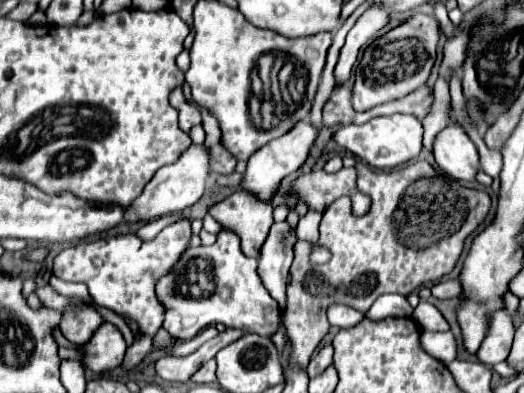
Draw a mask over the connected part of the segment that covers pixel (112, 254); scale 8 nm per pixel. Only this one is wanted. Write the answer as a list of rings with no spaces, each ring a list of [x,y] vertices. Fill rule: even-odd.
[[[178,221],[170,227],[164,227],[154,239],[142,241],[138,235],[120,233],[114,237],[98,241],[82,241],[60,251],[54,259],[54,273],[66,281],[84,281],[94,303],[108,307],[138,325],[138,335],[134,343],[126,349],[122,367],[134,369],[148,353],[154,351],[154,337],[160,331],[166,307],[158,301],[156,283],[166,273],[174,271],[182,253],[190,247],[190,221]]]

